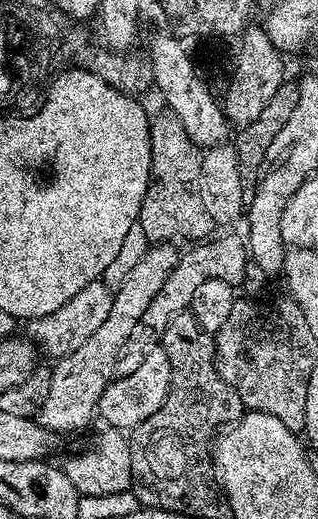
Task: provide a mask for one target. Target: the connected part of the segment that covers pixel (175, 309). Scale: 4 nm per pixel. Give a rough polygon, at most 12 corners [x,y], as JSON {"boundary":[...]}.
{"boundary":[[224,234],[176,259],[150,300],[116,374],[129,374],[191,307],[206,280],[239,287],[250,270],[243,237]]}

